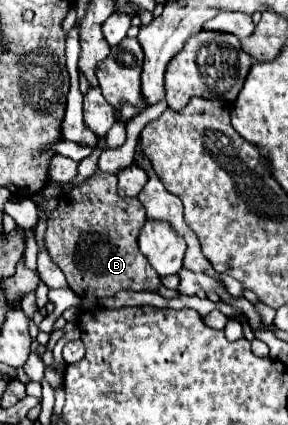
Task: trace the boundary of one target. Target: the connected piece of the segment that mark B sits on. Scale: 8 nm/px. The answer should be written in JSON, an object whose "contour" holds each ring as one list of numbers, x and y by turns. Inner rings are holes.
{"contour":[[97,172,89,182,73,188,69,194,63,194,59,206,53,210,49,218,49,226,45,232,45,246,49,250,51,260,65,272,71,290,81,298,113,298,121,290,133,292,155,292,161,288,159,274,139,256,137,236,145,224,145,212,137,198,121,198,117,194,117,176]]}

